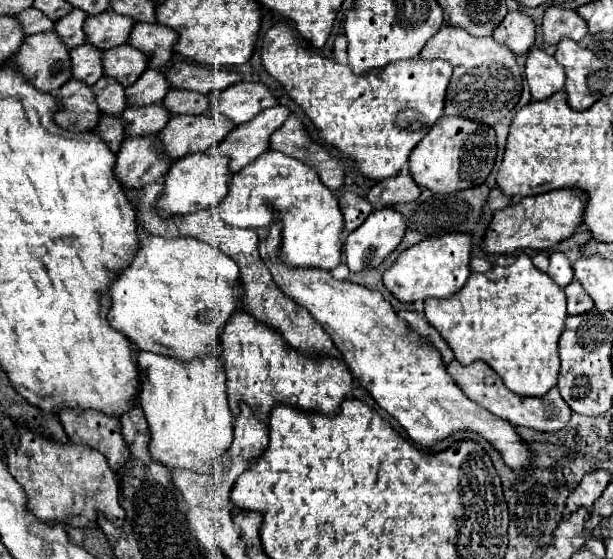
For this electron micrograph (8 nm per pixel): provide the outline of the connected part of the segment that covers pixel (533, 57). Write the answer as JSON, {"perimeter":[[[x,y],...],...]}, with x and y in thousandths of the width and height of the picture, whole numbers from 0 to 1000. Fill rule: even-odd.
{"perimeter":[[[868,86],[858,107],[858,143],[868,165],[868,179],[887,179],[920,161],[920,122],[881,86]]]}

